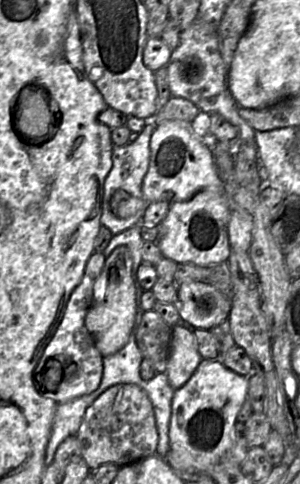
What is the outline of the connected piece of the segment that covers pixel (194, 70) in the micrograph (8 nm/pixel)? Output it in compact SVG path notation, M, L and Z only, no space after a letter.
M197 16L187 29L180 32L179 45L172 51L166 70L172 96L189 100L201 113L222 115L236 128L237 140L252 145L255 131L240 116L237 103L228 89L228 70L219 51L217 29Z

